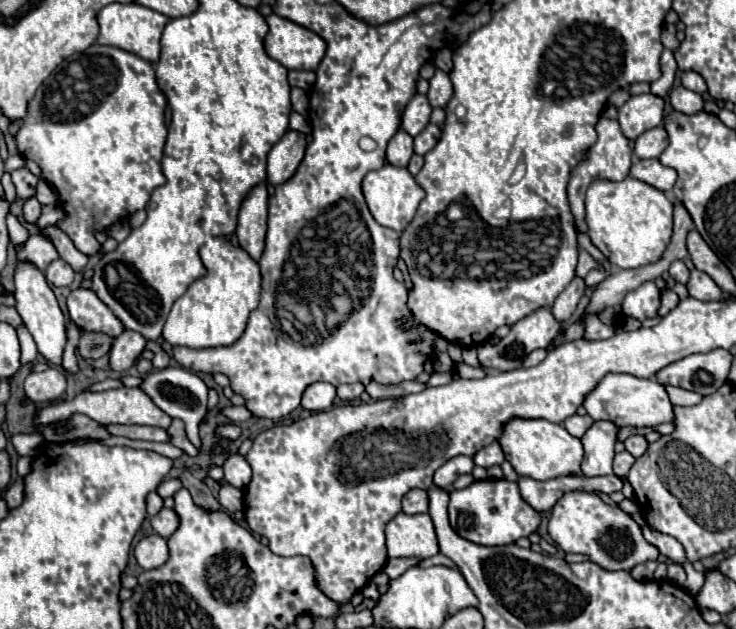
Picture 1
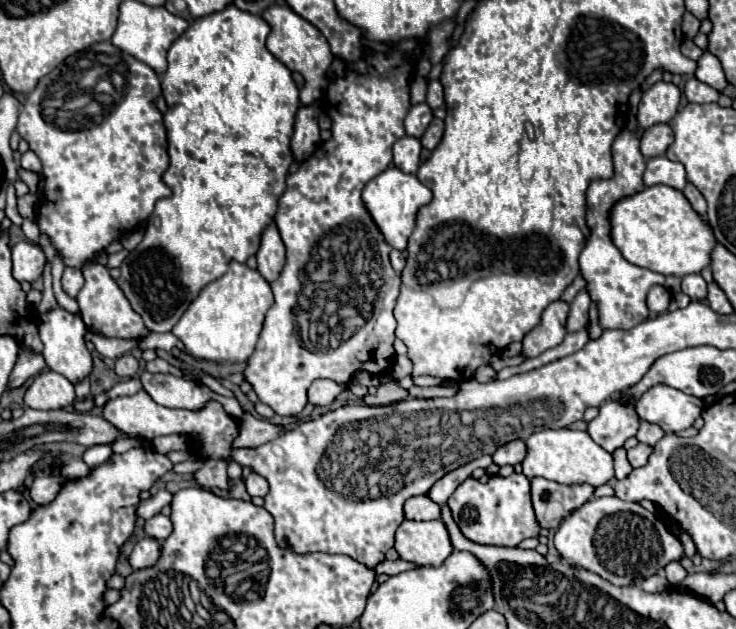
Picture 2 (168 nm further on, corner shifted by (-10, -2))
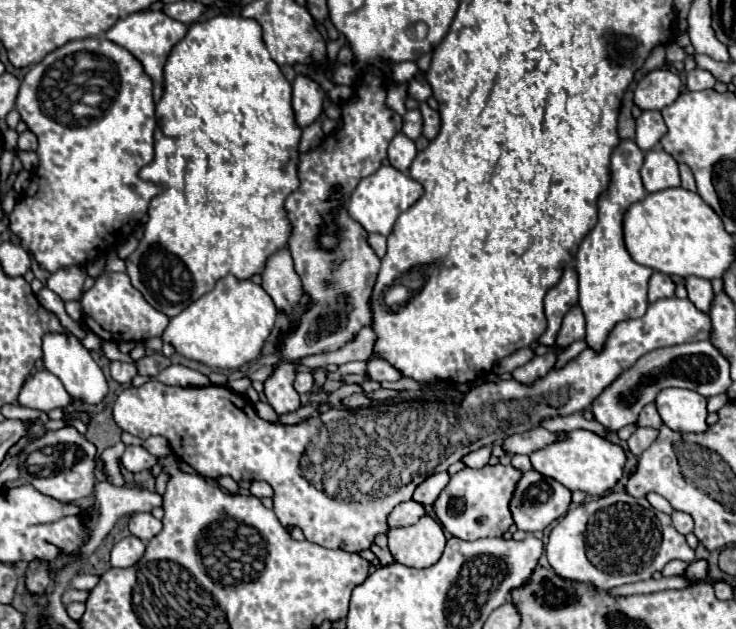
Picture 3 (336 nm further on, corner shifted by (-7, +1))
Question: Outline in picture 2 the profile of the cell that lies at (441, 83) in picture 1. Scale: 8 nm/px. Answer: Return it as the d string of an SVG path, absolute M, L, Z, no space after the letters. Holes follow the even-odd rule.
M432 80L428 82L428 94L426 94L426 104L434 110L434 108L440 108L444 106L444 88L438 80Z

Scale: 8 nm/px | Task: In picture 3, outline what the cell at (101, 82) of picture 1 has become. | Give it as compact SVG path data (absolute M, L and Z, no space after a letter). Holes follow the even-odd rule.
M89 37L79 43L79 51L89 53L91 59L109 59L117 69L117 77L109 77L113 87L113 97L107 97L101 105L89 107L81 101L69 101L63 93L63 87L71 81L61 77L63 73L63 49L55 49L41 63L33 65L17 95L17 111L21 121L37 135L39 147L39 167L31 177L31 183L23 197L17 201L13 213L9 215L11 231L21 239L23 249L27 249L43 269L49 273L59 267L85 265L95 259L93 253L107 253L121 245L135 229L137 221L147 213L147 207L153 197L163 193L161 185L139 179L139 169L153 161L153 131L155 121L155 103L153 103L153 83L151 77L143 71L143 65L123 47L103 39Z

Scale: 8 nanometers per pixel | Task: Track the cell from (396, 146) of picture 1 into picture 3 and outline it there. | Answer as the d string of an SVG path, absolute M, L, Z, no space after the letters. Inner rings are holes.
M397 133L389 143L389 163L401 173L409 171L409 165L415 159L415 155L417 155L415 143L409 137L403 137L403 133Z

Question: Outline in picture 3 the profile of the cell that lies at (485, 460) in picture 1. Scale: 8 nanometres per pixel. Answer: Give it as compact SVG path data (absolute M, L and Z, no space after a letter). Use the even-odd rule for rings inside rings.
M535 427L535 429L527 431L527 433L507 437L501 447L509 455L519 455L519 453L521 455L531 455L533 451L537 451L537 449L553 443L557 437L563 437L563 433L551 433L545 427Z

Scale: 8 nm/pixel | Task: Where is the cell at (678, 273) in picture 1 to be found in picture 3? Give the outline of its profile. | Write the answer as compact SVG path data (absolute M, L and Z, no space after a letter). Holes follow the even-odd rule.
M685 277L685 287L689 293L689 299L695 303L699 311L709 311L711 301L713 301L713 289L707 279L701 277Z

